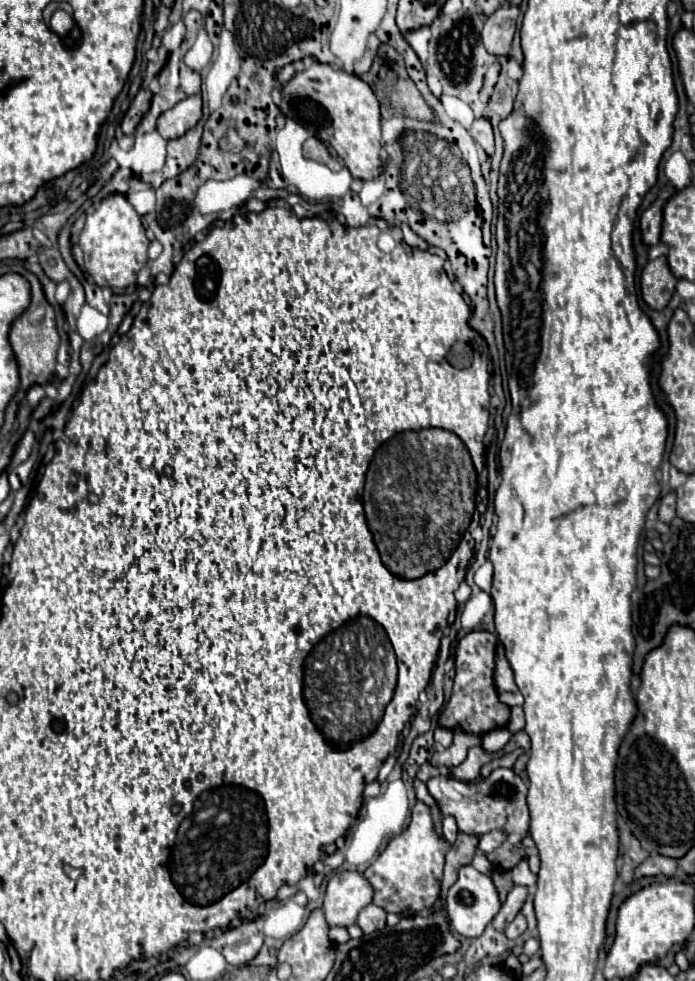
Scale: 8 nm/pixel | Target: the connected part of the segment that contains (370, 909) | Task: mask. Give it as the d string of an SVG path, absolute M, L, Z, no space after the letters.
M370 903L370 905L366 905L366 907L360 911L356 923L360 925L360 929L362 929L364 933L378 931L378 929L386 927L386 911L384 911L382 907Z

